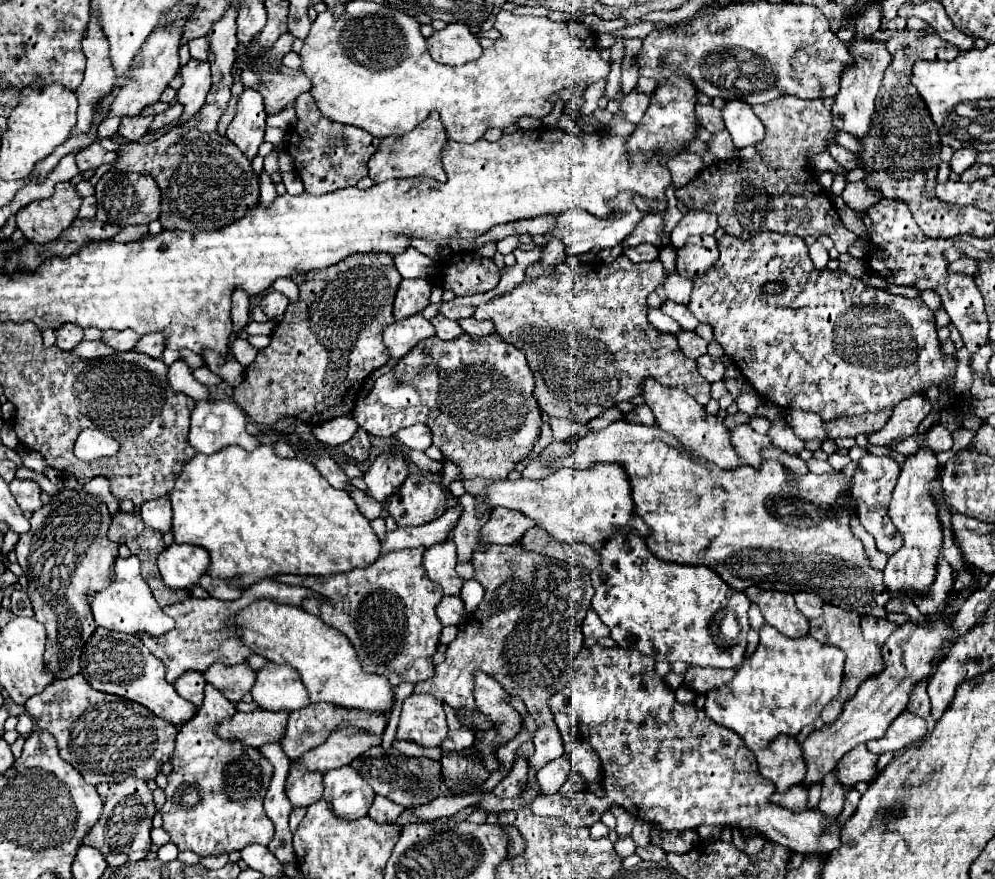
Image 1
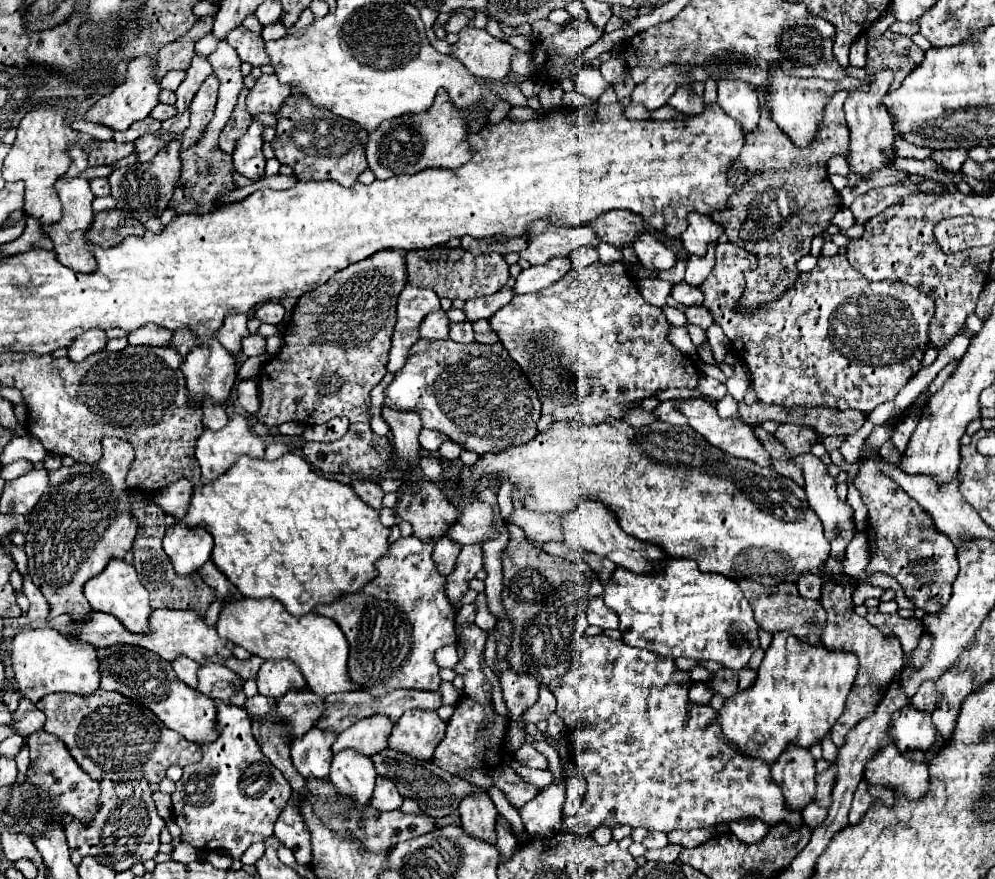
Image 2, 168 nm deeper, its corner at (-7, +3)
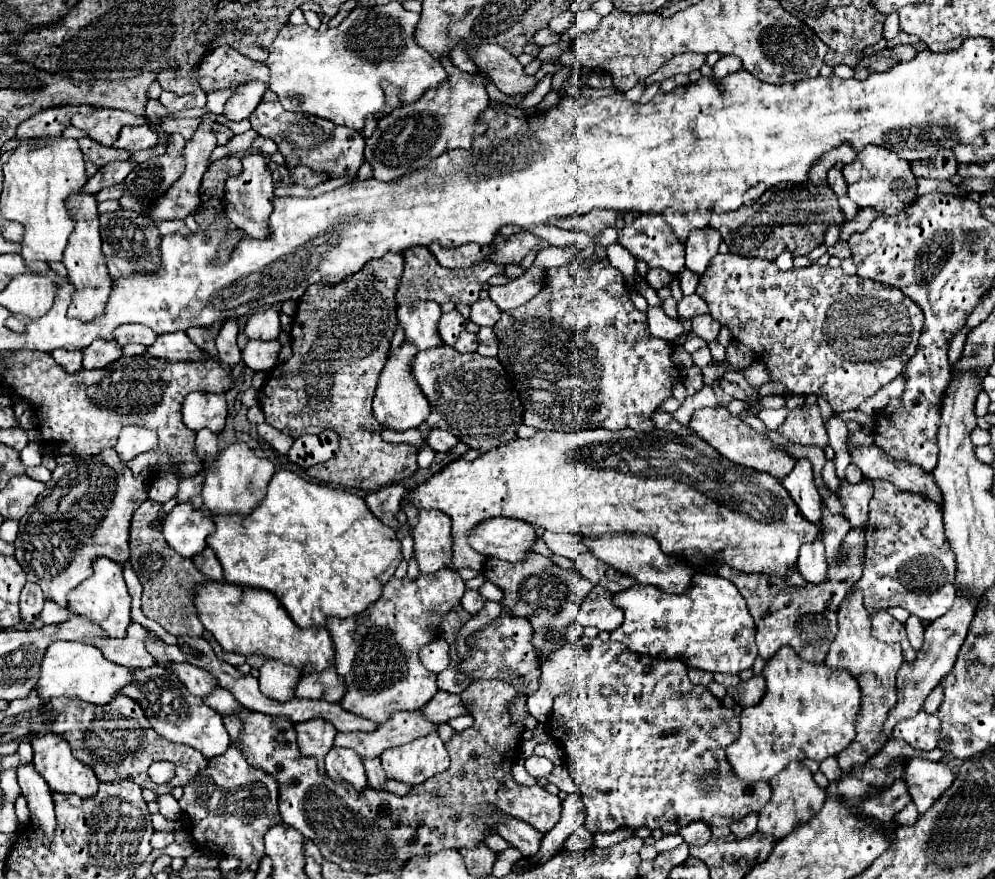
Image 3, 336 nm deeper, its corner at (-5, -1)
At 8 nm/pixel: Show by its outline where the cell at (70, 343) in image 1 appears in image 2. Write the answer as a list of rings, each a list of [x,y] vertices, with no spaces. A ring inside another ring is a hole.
[[[88,329],[84,335],[80,335],[80,339],[76,339],[76,343],[72,343],[72,347],[68,347],[68,357],[72,361],[84,361],[86,357],[104,351],[108,343],[108,337],[102,329]]]

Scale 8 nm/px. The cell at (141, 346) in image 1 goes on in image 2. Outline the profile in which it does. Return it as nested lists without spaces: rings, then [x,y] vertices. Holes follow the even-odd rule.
[[[180,329],[174,331],[174,339],[172,339],[172,349],[176,349],[182,355],[188,355],[190,349],[194,349],[196,345],[200,345],[198,337],[190,331],[190,329]]]

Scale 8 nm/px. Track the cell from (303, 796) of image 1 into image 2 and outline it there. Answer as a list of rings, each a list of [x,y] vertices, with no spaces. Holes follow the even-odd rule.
[[[312,727],[306,735],[292,741],[292,763],[302,777],[314,775],[326,779],[332,763],[332,743],[336,741],[334,731],[322,731]]]

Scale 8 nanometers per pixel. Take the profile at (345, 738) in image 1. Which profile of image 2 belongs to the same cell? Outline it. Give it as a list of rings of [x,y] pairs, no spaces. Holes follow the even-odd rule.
[[[372,715],[352,725],[348,731],[342,731],[332,745],[332,751],[354,749],[366,757],[372,757],[388,747],[388,737],[394,729],[394,723],[388,715]]]

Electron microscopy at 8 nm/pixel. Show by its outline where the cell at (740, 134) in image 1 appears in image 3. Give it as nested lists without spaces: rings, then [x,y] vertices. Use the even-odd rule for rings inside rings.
[[[722,57],[716,65],[714,65],[714,79],[722,79],[730,73],[736,73],[742,69],[742,61],[738,57]]]

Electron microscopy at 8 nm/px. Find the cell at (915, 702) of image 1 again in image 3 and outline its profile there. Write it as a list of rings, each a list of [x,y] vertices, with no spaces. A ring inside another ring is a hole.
[[[938,685],[928,697],[926,697],[926,701],[924,701],[924,711],[926,713],[936,713],[938,711],[938,707],[940,707],[940,703],[942,703],[942,697],[944,697],[944,691],[942,691],[942,687]]]

